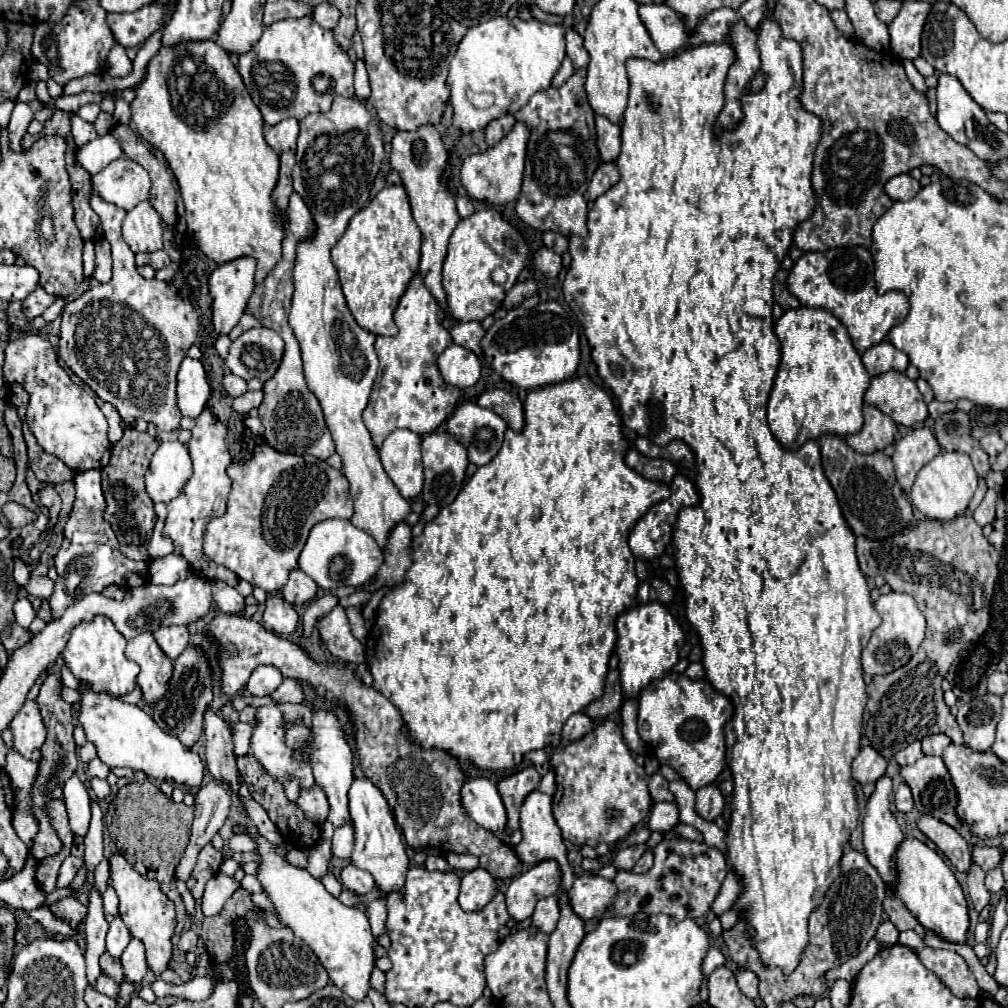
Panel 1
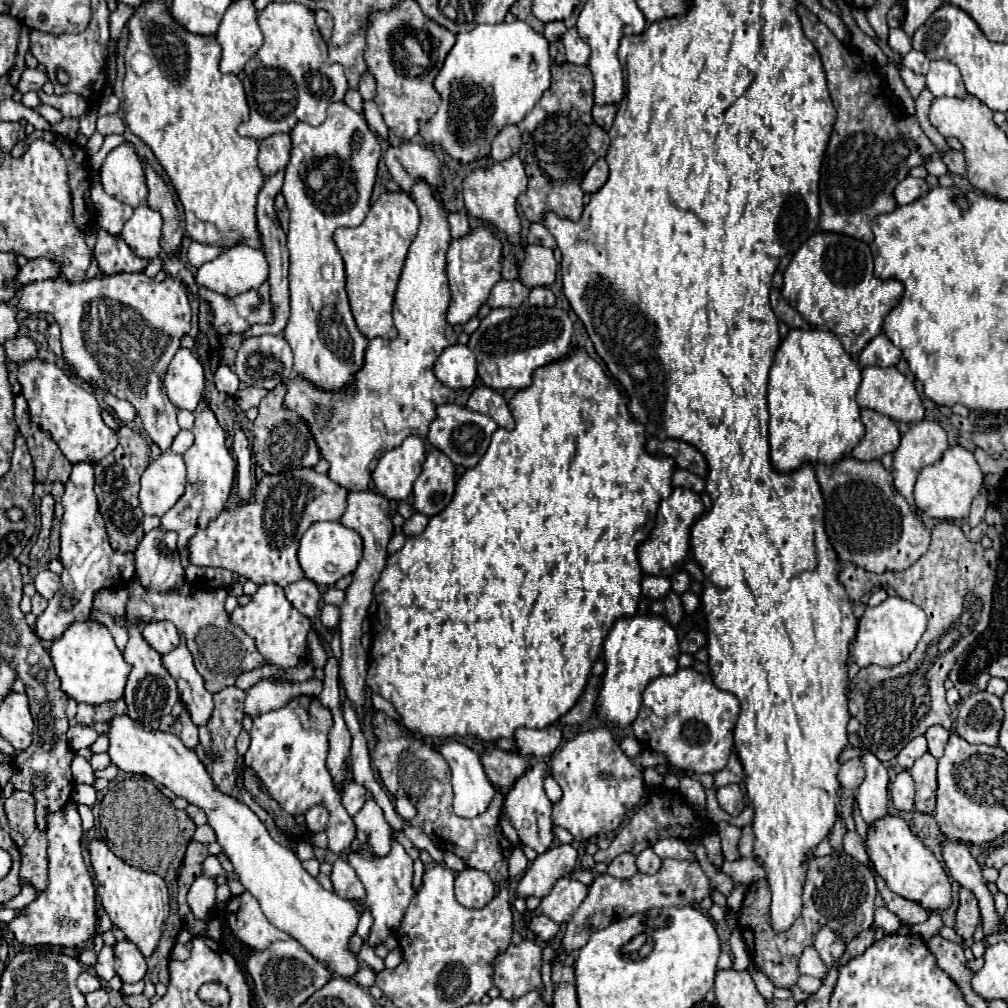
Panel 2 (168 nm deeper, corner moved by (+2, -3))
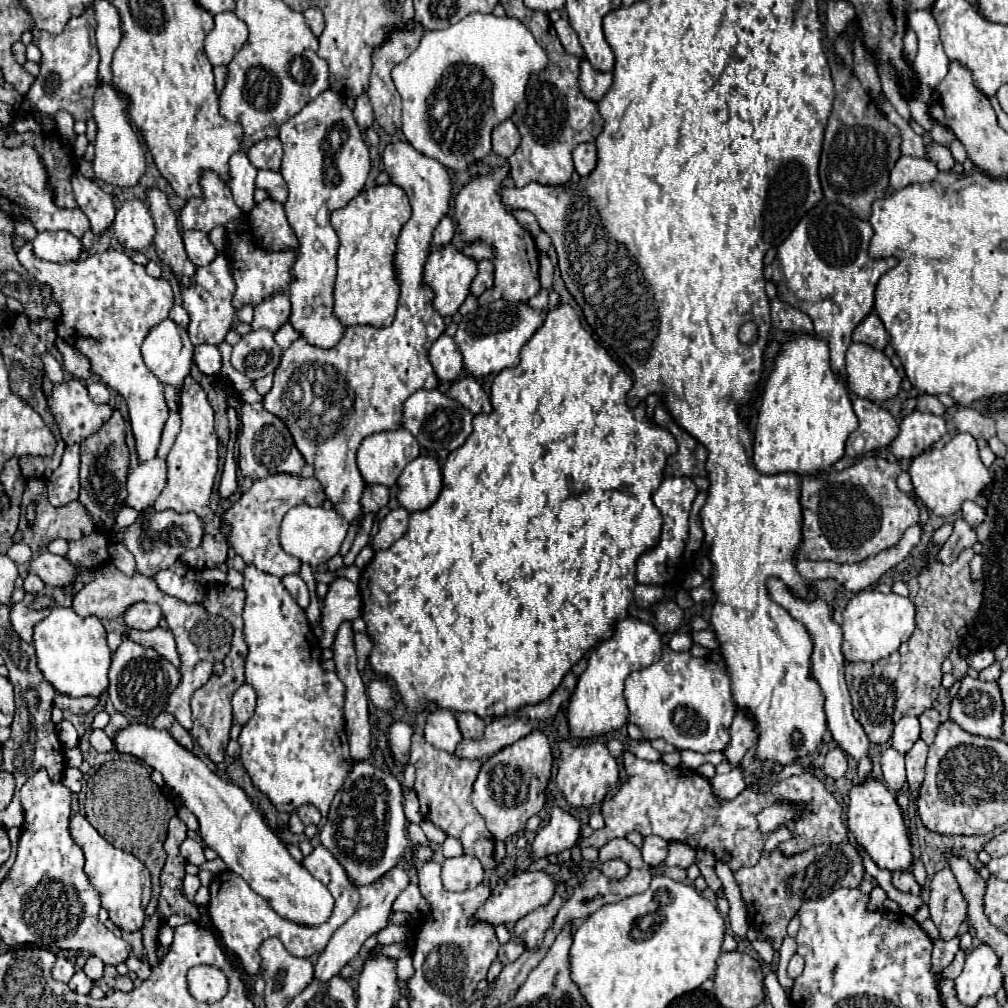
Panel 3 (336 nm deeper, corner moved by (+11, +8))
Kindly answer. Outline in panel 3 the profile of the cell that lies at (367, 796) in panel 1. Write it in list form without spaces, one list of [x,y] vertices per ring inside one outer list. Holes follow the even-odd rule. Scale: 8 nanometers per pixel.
[[[394,867],[390,869],[382,879],[374,881],[372,885],[364,885],[358,889],[360,893],[360,903],[358,903],[358,909],[356,913],[332,935],[330,943],[326,945],[326,949],[320,953],[316,965],[314,965],[314,979],[320,981],[320,983],[328,983],[332,977],[336,977],[340,973],[340,969],[344,965],[348,965],[360,951],[362,943],[370,937],[370,935],[376,935],[380,929],[384,929],[390,921],[390,915],[392,915],[392,903],[394,899],[408,887],[410,883],[410,877],[408,873],[402,869],[402,867]]]

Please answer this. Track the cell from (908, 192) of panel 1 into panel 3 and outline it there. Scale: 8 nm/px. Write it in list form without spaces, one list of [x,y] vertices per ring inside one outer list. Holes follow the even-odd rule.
[[[902,155],[894,169],[890,171],[890,185],[892,189],[902,189],[906,185],[912,183],[928,183],[934,181],[938,175],[938,167],[928,161],[928,159],[920,159],[920,157],[906,157]]]

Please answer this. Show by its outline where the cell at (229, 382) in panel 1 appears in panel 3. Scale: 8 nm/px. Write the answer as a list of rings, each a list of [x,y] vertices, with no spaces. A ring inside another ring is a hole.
[[[198,345],[194,349],[194,363],[204,375],[218,375],[222,367],[218,347],[216,345]]]

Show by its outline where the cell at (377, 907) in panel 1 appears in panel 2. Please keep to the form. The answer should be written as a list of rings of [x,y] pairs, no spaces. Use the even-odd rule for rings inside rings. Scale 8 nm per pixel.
[[[361,968],[357,974],[355,974],[355,982],[363,988],[369,988],[373,982],[375,982],[375,972],[371,968]]]

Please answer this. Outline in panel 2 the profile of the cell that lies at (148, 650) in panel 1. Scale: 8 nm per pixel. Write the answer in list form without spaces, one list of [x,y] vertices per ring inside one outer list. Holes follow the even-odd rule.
[[[131,626],[129,628],[129,642],[123,650],[125,662],[131,664],[131,674],[127,678],[127,686],[125,686],[125,702],[127,702],[127,712],[133,720],[155,726],[155,722],[161,716],[167,716],[171,712],[171,708],[175,706],[175,702],[179,700],[179,692],[177,692],[177,682],[171,678],[171,674],[165,670],[161,654],[155,652],[141,636],[141,628],[139,626]]]

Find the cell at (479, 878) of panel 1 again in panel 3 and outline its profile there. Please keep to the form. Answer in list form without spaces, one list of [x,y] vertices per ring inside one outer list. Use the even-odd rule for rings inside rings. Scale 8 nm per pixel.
[[[460,855],[442,863],[442,883],[448,891],[466,891],[484,879],[482,863],[472,855]]]

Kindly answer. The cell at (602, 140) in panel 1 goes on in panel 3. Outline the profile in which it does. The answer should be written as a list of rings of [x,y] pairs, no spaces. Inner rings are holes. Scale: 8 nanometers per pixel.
[[[582,59],[580,63],[580,91],[592,99],[592,101],[600,101],[604,97],[604,93],[610,89],[612,85],[612,73],[604,73],[598,71],[590,65],[588,59]]]

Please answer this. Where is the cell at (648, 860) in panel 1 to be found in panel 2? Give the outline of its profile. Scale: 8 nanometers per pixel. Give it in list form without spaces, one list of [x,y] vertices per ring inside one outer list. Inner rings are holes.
[[[647,848],[637,856],[637,868],[639,868],[639,872],[655,874],[661,868],[661,858],[651,848]]]

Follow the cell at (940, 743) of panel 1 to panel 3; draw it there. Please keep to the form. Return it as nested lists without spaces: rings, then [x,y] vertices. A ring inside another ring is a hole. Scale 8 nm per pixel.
[[[926,709],[922,715],[920,715],[920,725],[922,725],[922,741],[926,745],[932,745],[934,743],[934,737],[936,737],[936,729],[940,725],[940,715],[936,709]]]

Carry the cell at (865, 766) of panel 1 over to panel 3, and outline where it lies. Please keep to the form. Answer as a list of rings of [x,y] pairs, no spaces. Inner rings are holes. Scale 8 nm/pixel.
[[[834,747],[826,753],[824,757],[824,773],[832,779],[840,779],[848,769],[848,759],[846,753],[840,747]]]

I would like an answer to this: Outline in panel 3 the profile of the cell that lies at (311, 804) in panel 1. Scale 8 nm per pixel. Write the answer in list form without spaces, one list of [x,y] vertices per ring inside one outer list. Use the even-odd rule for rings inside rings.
[[[304,805],[298,809],[298,817],[304,825],[318,825],[320,823],[320,811],[314,805]]]

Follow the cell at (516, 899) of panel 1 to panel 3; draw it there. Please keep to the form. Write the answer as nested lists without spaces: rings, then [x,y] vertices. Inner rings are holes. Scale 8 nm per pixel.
[[[554,807],[550,821],[538,829],[532,843],[532,859],[542,859],[550,853],[562,853],[568,847],[574,847],[580,837],[580,821],[568,811]]]

